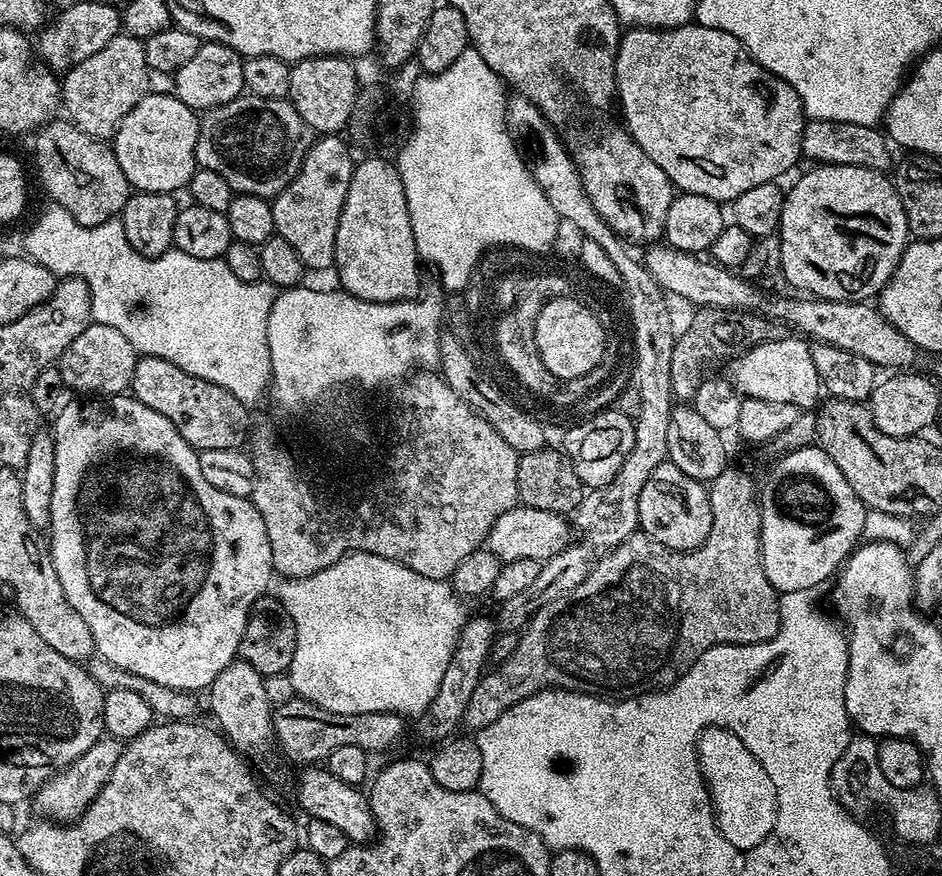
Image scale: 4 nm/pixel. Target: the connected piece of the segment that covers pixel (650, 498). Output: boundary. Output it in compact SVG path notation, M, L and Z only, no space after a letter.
M663 462L649 474L640 490L639 531L675 552L690 552L693 548L699 548L706 542L712 525L712 507L708 493L709 489L701 481L687 477L671 462Z

